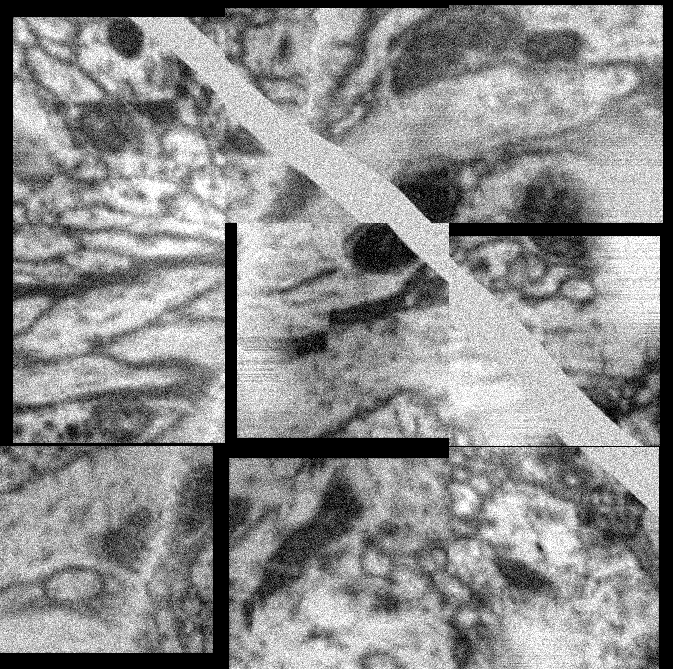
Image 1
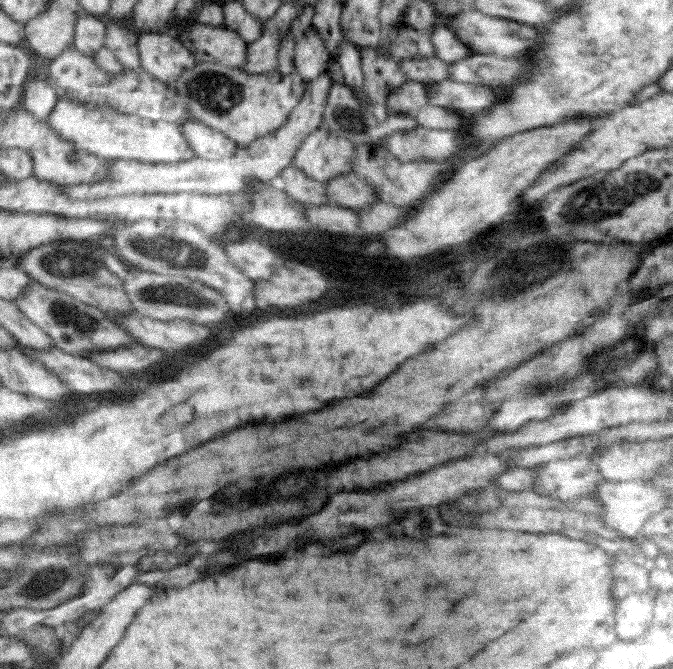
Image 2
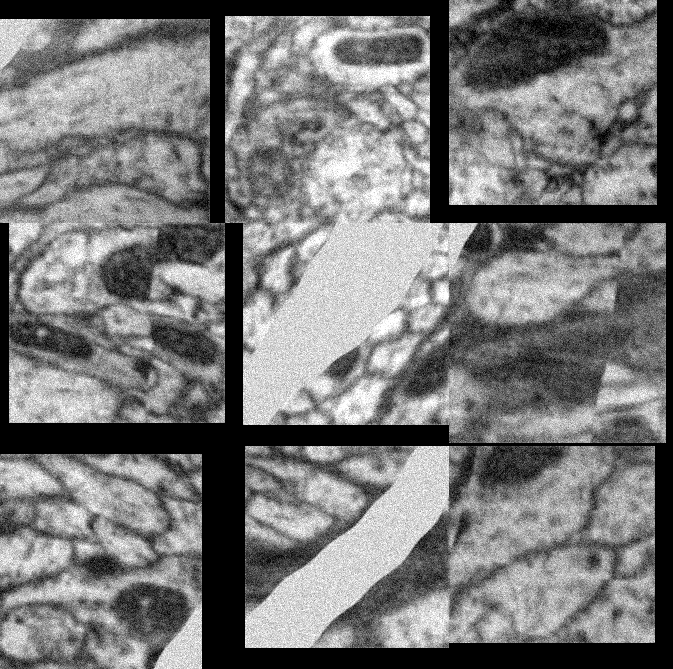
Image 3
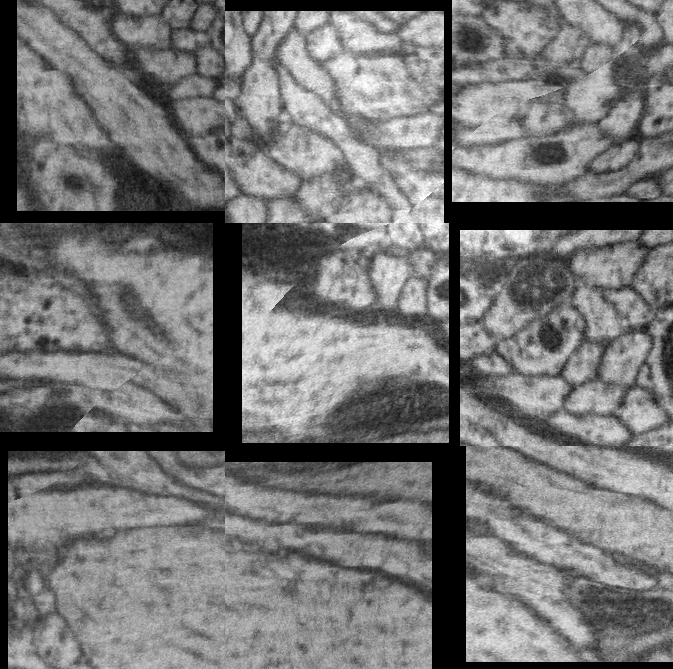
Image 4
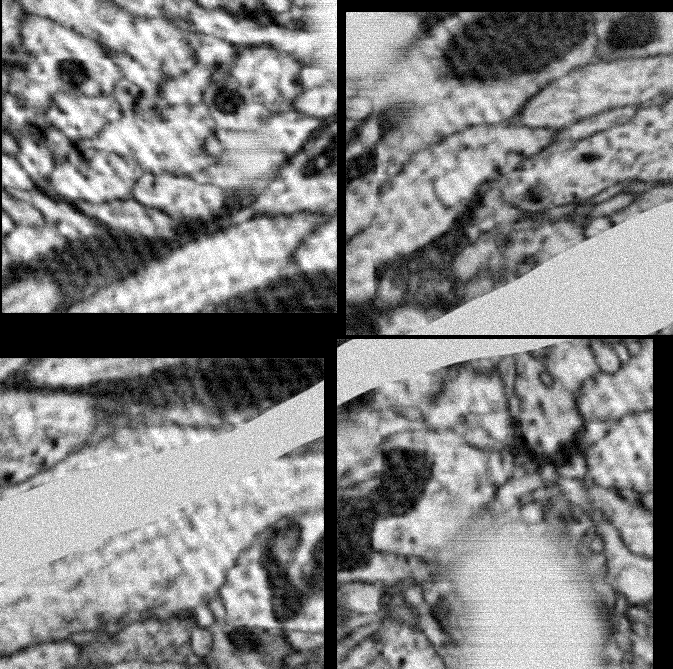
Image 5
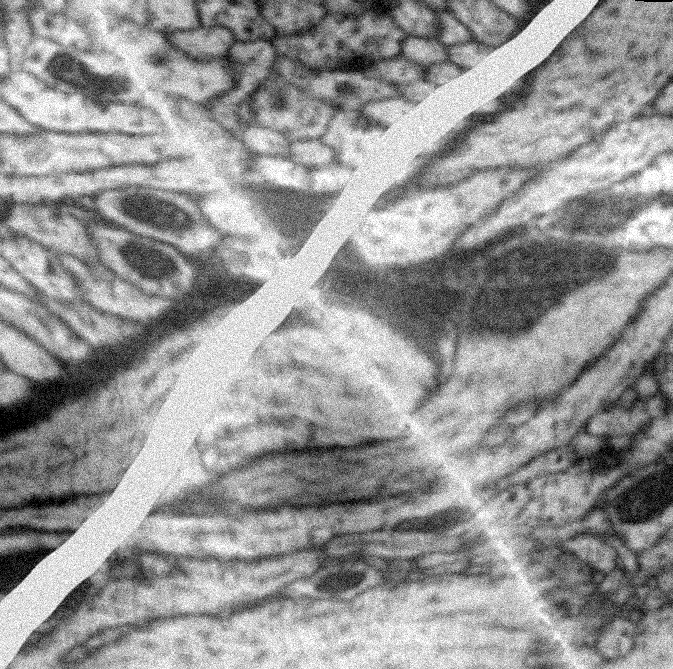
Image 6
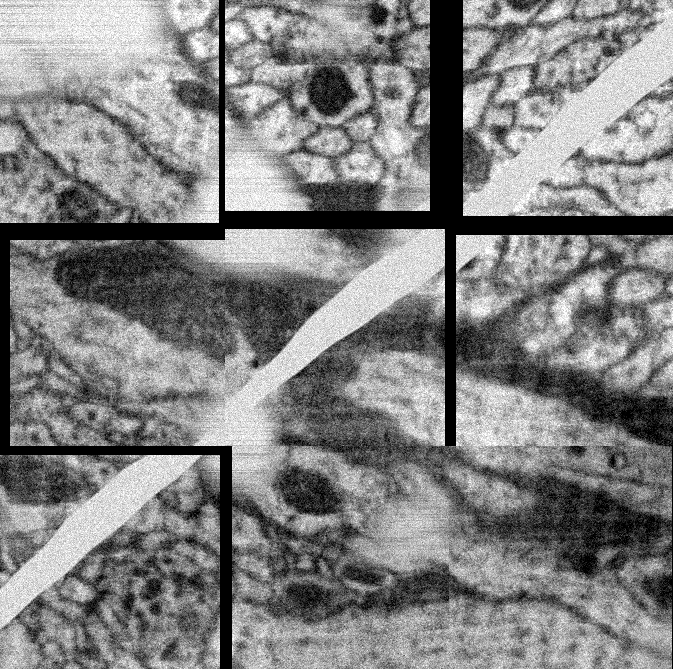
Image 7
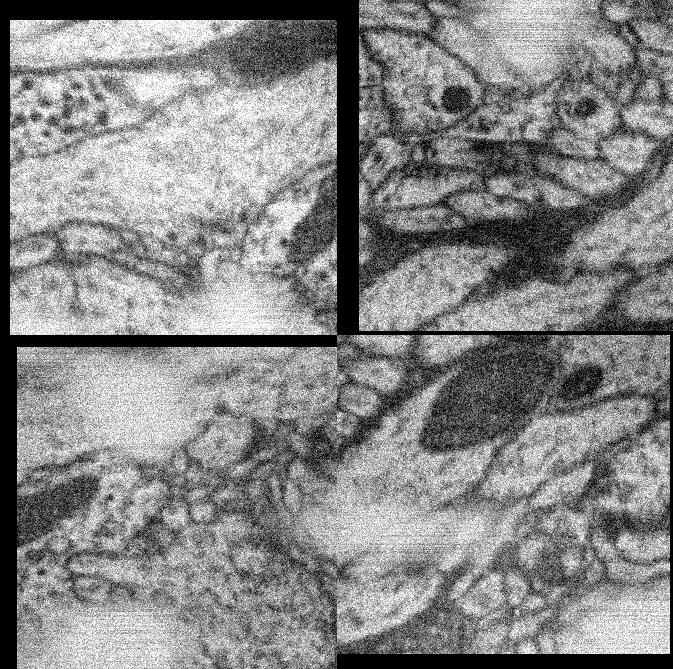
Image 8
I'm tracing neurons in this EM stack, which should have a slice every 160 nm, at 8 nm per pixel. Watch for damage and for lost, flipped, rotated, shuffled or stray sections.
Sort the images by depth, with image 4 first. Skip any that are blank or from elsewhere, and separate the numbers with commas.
4, 2, 6, 7, 3, 5, 8, 1

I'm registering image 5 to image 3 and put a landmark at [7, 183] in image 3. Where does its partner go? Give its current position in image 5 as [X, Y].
[20, 665]

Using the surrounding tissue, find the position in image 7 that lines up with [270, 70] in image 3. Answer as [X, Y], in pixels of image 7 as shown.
[178, 530]

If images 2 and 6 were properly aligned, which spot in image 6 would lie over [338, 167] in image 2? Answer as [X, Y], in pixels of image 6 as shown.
[330, 134]

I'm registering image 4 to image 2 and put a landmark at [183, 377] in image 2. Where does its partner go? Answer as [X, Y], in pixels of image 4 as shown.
[487, 385]

